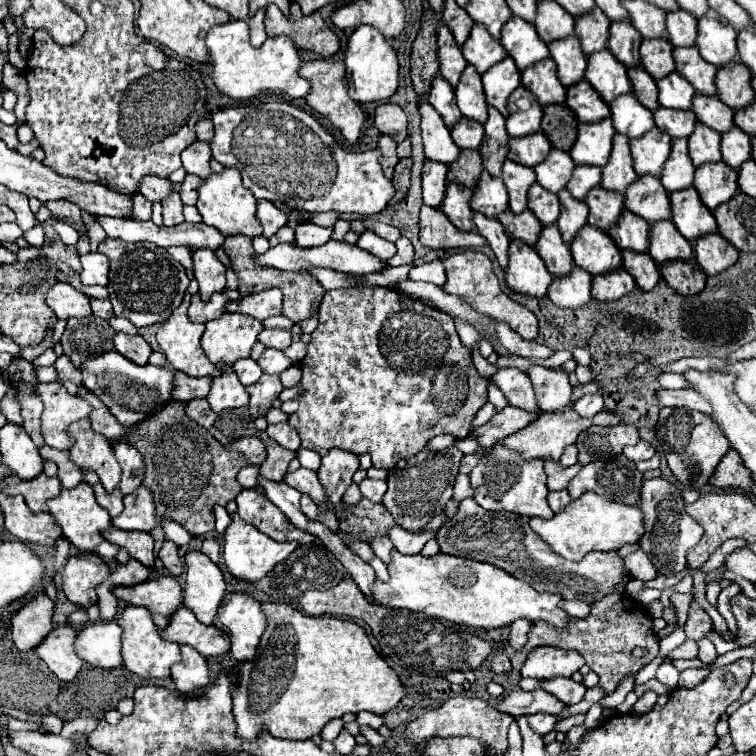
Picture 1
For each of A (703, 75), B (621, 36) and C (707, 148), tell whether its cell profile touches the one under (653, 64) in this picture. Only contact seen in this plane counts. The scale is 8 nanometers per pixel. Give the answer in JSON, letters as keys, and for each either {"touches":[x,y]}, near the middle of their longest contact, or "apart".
{"A":{"touches":[673,58]},"B":{"touches":[638,52]},"C":"apart"}

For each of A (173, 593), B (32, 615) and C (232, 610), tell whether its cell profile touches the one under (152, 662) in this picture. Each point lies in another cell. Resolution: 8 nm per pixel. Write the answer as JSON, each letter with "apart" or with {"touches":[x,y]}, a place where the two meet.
{"A":{"touches":[149,613]},"B":"apart","C":"apart"}

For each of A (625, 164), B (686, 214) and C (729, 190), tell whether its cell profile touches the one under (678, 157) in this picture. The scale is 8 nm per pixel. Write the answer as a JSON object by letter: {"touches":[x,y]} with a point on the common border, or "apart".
{"A":"apart","B":{"touches":[680,190]},"C":{"touches":[693,176]}}

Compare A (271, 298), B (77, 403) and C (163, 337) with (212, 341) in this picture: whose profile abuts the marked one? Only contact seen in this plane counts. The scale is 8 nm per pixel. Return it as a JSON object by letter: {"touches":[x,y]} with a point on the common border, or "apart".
{"A":{"touches":[245,314]},"B":"apart","C":{"touches":[203,350]}}

